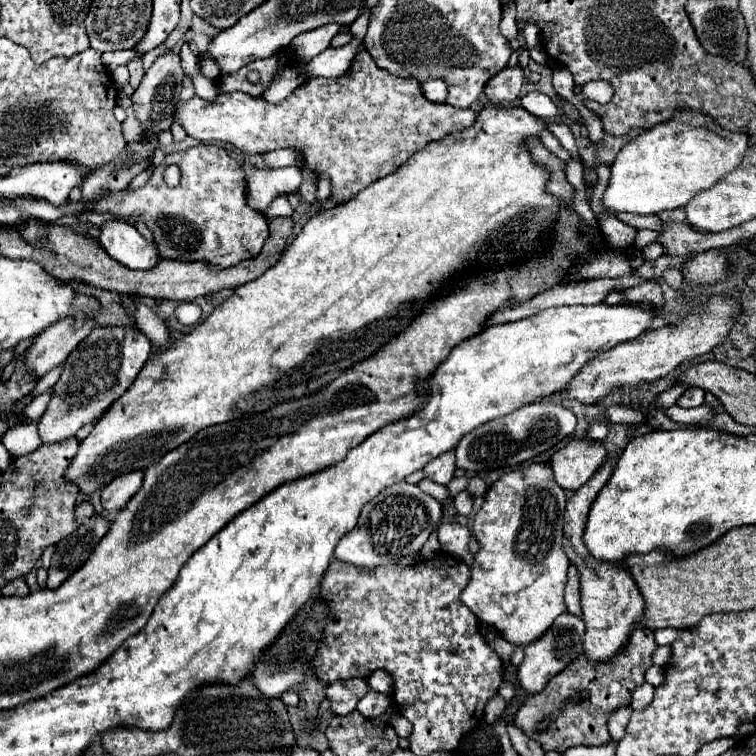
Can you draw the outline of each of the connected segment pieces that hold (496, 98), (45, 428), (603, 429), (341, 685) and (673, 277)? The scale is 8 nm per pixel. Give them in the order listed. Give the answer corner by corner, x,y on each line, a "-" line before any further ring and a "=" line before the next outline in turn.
520,64
518,66
508,66
508,68
500,70
500,74
496,74
496,78
492,78
488,82
484,92
494,104
506,106
506,104
510,104
518,98
522,82
524,82
524,72
522,72
=
94,328
64,362
64,370
52,388
48,408
38,420
38,434
44,444
62,442
100,418
114,400
118,400
136,380
144,362
152,354
152,342
140,330
124,328
=
592,422
588,428
588,438
592,438
592,440
604,440
606,434
608,434
606,422
=
350,678
344,682
332,682
326,690
326,696
332,700
334,714
350,714
352,710
356,710
358,700
368,692
370,686
366,678
=
666,270
664,273
664,282
672,286
676,292
682,292
682,283
683,277
679,271
676,270

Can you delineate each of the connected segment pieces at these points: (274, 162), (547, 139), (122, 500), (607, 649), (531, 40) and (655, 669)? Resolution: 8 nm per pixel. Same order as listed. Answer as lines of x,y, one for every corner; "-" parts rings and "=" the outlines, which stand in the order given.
274,150
274,152
264,152
262,154
266,166
270,168
280,168
280,166
300,166
300,154
296,156
296,150
=
546,132
546,134
542,136
542,142
544,142
544,146
546,146
552,154
556,154
560,160
568,160
568,158
570,158
570,154
560,146
560,142
558,142
552,134
548,134
548,132
=
128,472
112,480
104,490
102,490
102,506
104,510
120,510
128,504
128,500
140,490
144,480
144,472
=
608,456
606,462
598,468
598,472
572,494
572,498
566,504
566,522
564,522
564,552
568,560
578,568
580,574
580,604
582,604
582,620
586,624
584,634
584,656
592,662
608,662
616,654
624,650
628,644
628,638
636,624
644,618
646,602
634,582
634,578
628,574
628,570
616,570
614,566
604,566
604,562
592,562
592,556
588,554
582,532
586,524
586,516
590,510
590,504
598,496
600,488
608,482
618,456
=
522,22
522,34
526,38
528,50
532,50
540,42
540,28
536,22
=
652,666
652,668
648,670
648,674
646,674
646,682
652,684
654,688
662,686
662,684
664,684
664,670
662,670
660,666

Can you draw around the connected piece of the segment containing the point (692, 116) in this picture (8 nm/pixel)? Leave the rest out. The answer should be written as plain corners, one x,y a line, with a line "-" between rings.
676,110
672,118
632,138
610,166
610,180
602,194
602,206
614,214
660,214
684,206
700,190
714,186
728,170
734,170
748,148
748,136
728,132
700,110

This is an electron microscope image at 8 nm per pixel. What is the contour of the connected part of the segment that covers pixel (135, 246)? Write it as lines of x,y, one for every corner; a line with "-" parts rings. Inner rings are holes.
108,220
100,226
100,244
112,258
132,270
152,268
160,260
156,244
146,242
132,224
122,220

